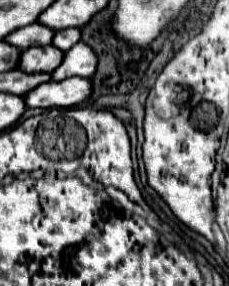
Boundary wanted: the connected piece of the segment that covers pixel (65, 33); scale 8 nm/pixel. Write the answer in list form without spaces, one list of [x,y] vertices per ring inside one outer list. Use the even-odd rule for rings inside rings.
[[[71,27],[71,29],[61,29],[61,31],[57,31],[55,37],[51,39],[51,45],[55,45],[55,47],[61,49],[61,51],[67,51],[67,49],[71,49],[71,45],[75,45],[77,41],[81,41],[81,33],[79,33],[79,29]]]

